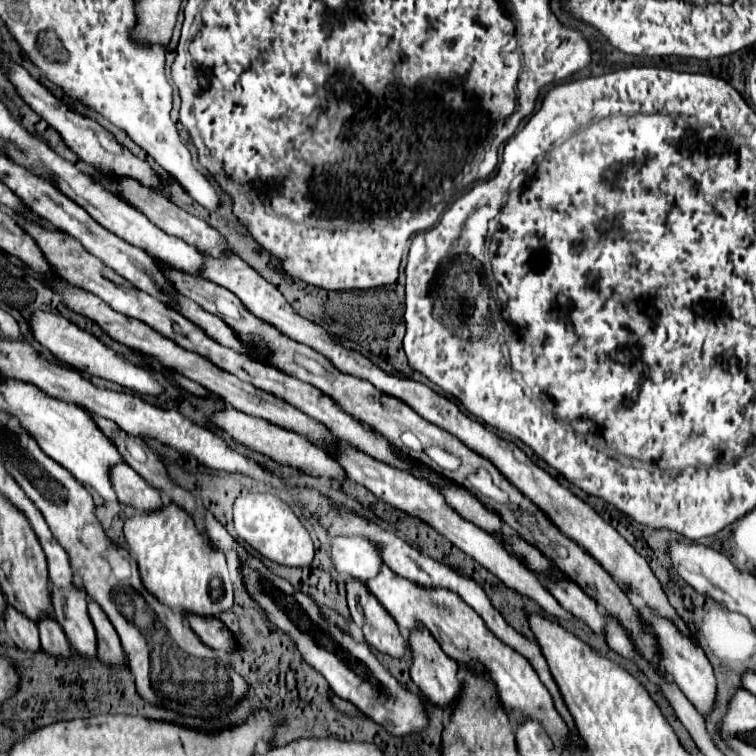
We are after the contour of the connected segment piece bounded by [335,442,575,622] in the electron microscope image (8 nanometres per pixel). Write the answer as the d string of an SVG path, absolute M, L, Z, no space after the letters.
M339 442L339 448L341 448L341 454L335 456L335 458L343 464L347 476L349 476L353 482L365 486L365 488L371 490L377 498L389 502L391 506L395 506L395 508L399 508L399 510L403 510L403 512L407 512L407 514L411 514L411 516L417 516L417 518L425 520L425 522L427 522L429 526L433 526L439 534L443 534L451 544L455 544L455 546L461 548L467 556L471 556L471 558L477 560L481 566L485 566L489 572L493 572L505 586L509 586L509 588L513 588L513 590L517 590L517 592L521 592L521 594L533 598L547 614L555 616L557 620L575 622L575 618L573 618L569 612L565 612L563 608L559 608L557 600L551 596L551 592L547 592L547 588L543 588L543 582L541 582L541 580L537 580L537 578L535 578L523 564L519 564L519 560L515 560L511 554L507 556L507 552L505 552L487 532L483 532L481 528L477 528L475 524L471 524L469 520L465 520L457 510L453 510L453 508L445 502L445 498L443 498L443 494L441 494L439 490L431 488L427 482L415 480L415 476L411 476L411 474L399 472L397 468L391 468L391 466L379 462L379 460L371 460L371 456L367 456L367 454L359 452L359 450L349 448L349 444Z

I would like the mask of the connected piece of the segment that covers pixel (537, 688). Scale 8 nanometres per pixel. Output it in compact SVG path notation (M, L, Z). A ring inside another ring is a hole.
M383 566L381 574L371 578L367 582L367 586L377 596L377 600L387 608L387 612L395 618L403 636L407 636L409 630L419 628L419 626L429 628L433 638L441 644L443 652L449 658L453 658L459 666L467 666L467 668L475 670L477 674L491 676L491 680L497 684L503 706L515 710L515 724L521 724L527 718L539 720L543 724L545 732L555 740L555 744L561 746L565 752L571 752L565 746L569 730L567 730L563 718L557 714L551 694L539 680L539 676L533 670L533 666L529 664L529 660L525 656L521 656L519 652L515 652L513 648L509 648L507 644L499 642L497 636L491 636L491 630L487 630L481 616L471 606L467 606L455 592L451 592L447 588L439 588L439 586L425 588L417 582L397 576L387 566Z

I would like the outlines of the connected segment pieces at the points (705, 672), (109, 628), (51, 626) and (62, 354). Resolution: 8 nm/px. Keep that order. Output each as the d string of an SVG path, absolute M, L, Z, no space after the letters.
M635 600L635 606L641 614L641 618L649 624L649 628L657 634L657 644L659 644L659 654L661 654L661 668L675 680L675 684L681 688L681 692L689 698L689 702L697 708L699 714L707 716L713 706L715 706L715 696L717 696L717 680L713 674L713 666L707 660L705 652L695 646L691 640L687 640L687 636L681 636L681 632L667 622L667 618L655 616L655 612L651 612L647 606L643 606L639 600Z
M89 598L89 616L91 616L91 622L93 622L95 632L97 632L97 656L99 656L99 660L103 660L111 668L123 666L125 658L123 658L121 640L119 640L113 624L105 616L105 612L101 610L101 606L95 604L95 600L91 600L91 598Z
M51 616L39 618L37 628L39 628L39 638L41 638L43 650L53 652L53 654L55 652L67 652L67 648L69 648L67 636L55 618L51 618Z
M35 310L29 314L27 318L29 330L33 334L33 338L45 346L59 362L69 364L71 368L87 374L87 376L99 376L111 382L117 382L125 388L133 388L137 392L143 394L159 394L163 388L161 384L155 380L155 376L149 370L143 370L141 366L135 366L131 362L127 362L125 358L117 356L113 350L109 350L107 346L103 346L93 334L81 330L79 326L75 326L73 322L69 322L67 318L53 314L53 312L43 312L43 310Z

